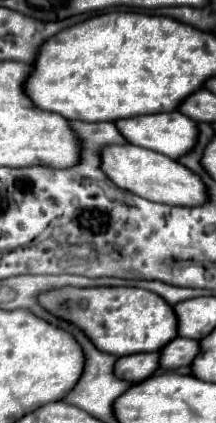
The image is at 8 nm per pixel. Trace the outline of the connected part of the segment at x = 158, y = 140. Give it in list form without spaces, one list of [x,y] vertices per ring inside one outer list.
[[[178,111],[130,117],[118,121],[116,127],[128,143],[152,149],[172,159],[188,153],[190,145],[196,143],[196,123]]]

